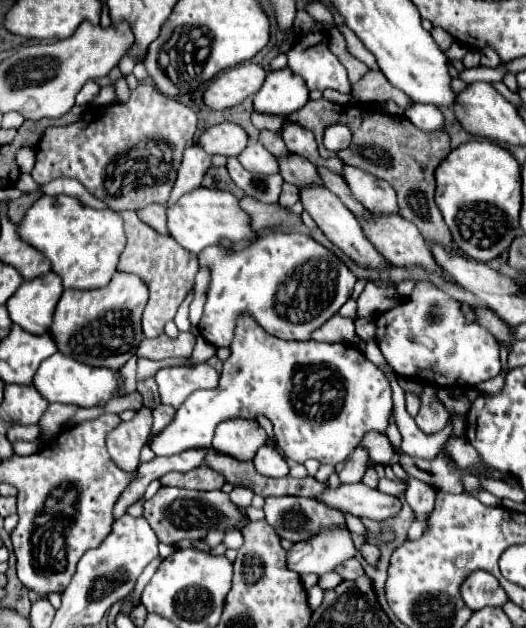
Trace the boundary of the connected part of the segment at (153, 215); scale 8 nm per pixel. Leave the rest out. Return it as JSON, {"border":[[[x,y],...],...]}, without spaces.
{"border":[[[149,205],[137,211],[137,217],[153,227],[159,233],[167,233],[167,219],[165,219],[165,205]]]}

